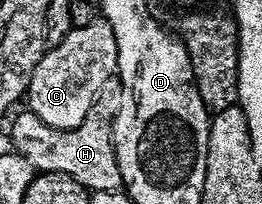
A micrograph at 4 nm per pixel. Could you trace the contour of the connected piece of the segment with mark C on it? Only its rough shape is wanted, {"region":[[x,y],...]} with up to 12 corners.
{"region":[[106,19],[73,27],[36,65],[28,109],[71,131],[115,78]]}

